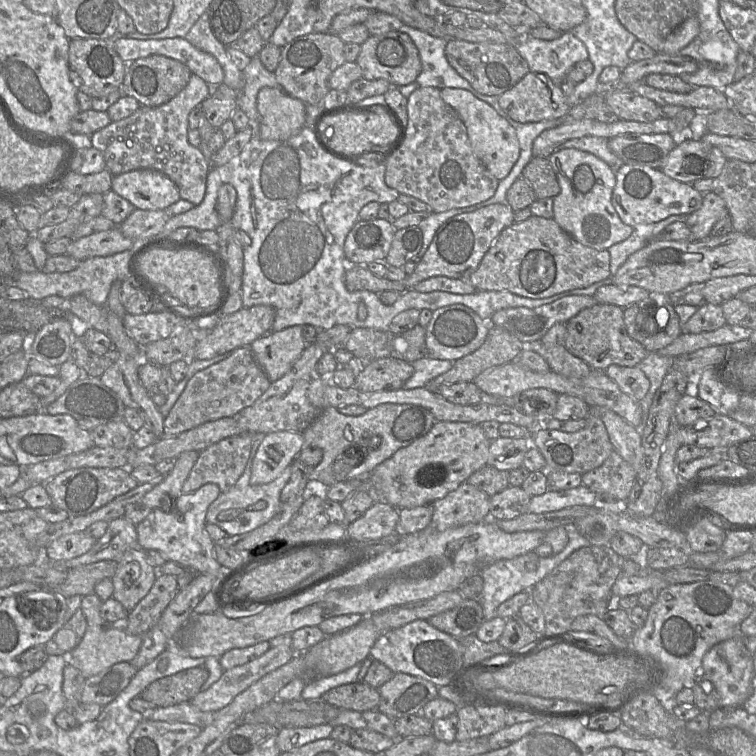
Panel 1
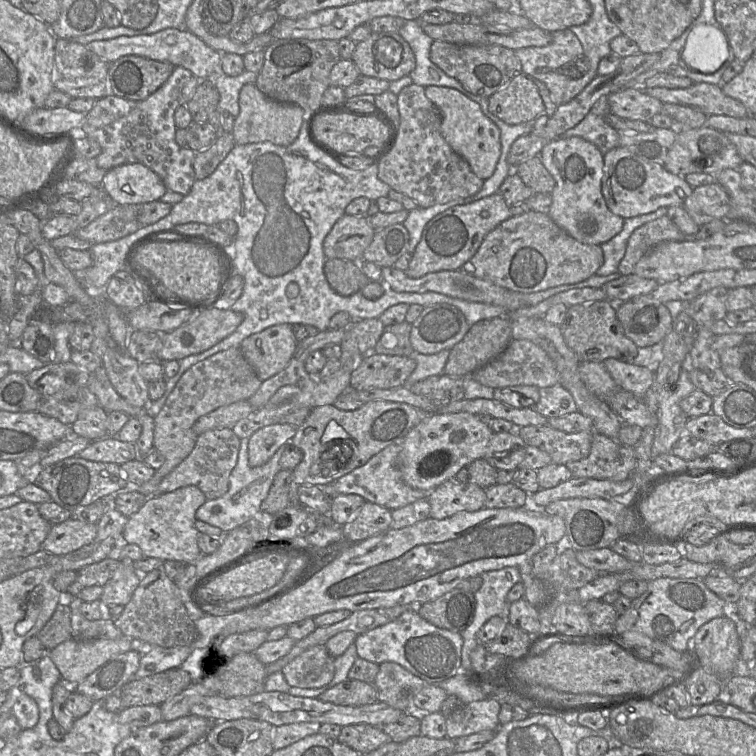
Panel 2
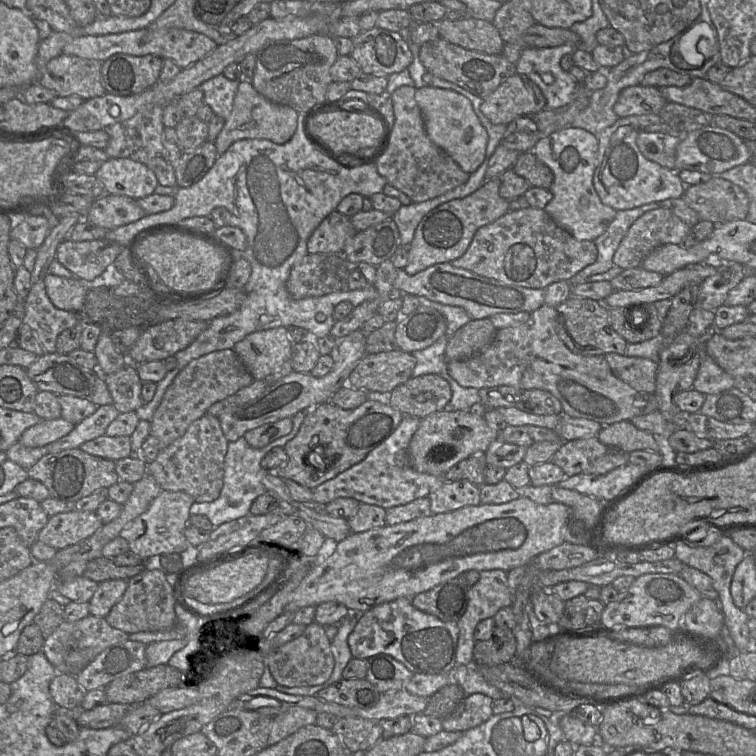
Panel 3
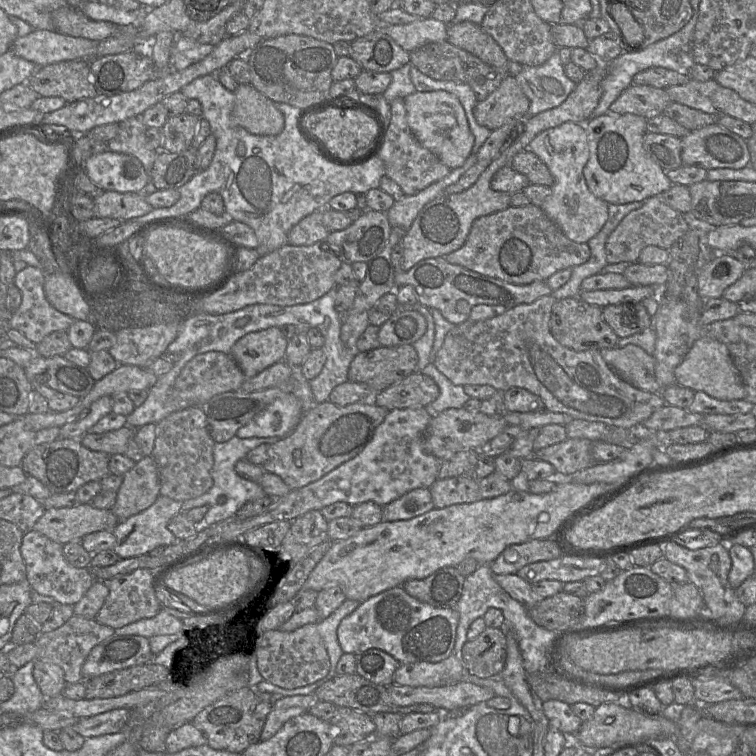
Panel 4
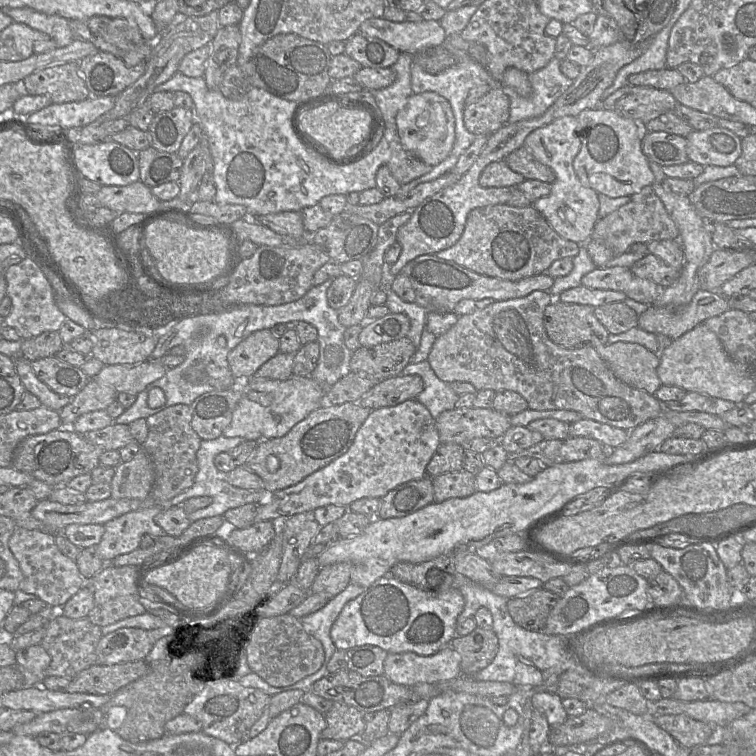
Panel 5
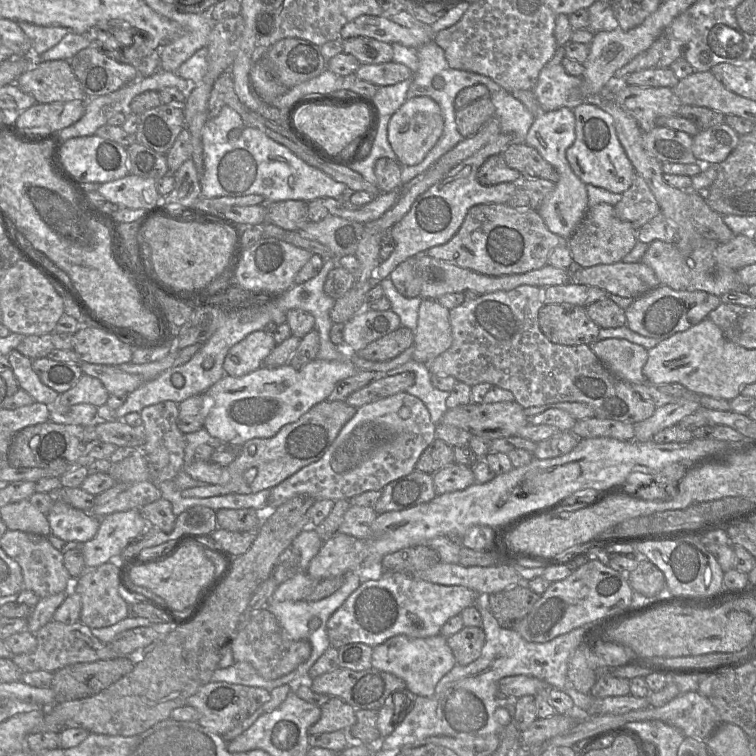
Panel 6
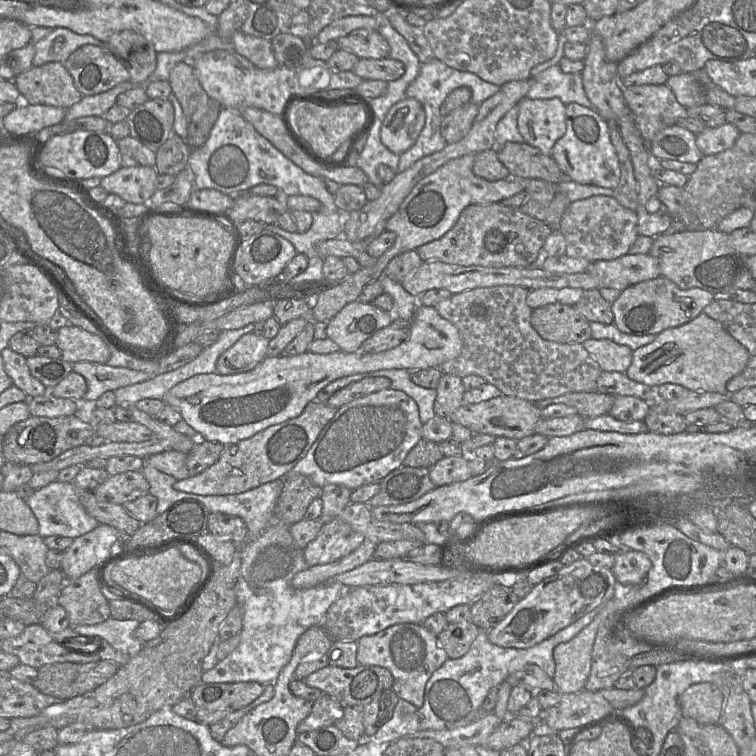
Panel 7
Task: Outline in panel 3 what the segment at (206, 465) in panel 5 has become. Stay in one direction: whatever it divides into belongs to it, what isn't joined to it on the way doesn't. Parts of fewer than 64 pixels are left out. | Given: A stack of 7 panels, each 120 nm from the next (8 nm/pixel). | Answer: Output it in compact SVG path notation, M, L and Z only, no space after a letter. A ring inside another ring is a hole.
M289 436L280 437L262 448L250 446L244 437L234 442L229 442L224 460L223 488L220 496L213 502L194 502L190 507L191 515L202 515L208 518L214 527L238 519L249 514L253 501L266 492L262 483L263 468L261 461L263 457L275 447L283 447L289 441Z

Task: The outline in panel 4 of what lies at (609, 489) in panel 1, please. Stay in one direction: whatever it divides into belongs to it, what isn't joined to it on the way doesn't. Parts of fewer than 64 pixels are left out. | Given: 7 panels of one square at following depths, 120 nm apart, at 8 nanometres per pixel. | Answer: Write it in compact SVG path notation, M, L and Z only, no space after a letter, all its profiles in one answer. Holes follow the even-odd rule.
M566 438L564 441L534 451L533 458L549 462L556 475L570 475L586 469L595 462L591 455L593 441L584 438Z

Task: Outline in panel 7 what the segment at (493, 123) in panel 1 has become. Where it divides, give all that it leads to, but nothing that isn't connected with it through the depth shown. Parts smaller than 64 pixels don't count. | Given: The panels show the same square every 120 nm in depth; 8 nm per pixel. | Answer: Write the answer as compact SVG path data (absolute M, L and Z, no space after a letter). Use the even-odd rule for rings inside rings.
M405 97L388 111L381 125L381 142L390 151L401 155L417 141L426 121L419 101Z

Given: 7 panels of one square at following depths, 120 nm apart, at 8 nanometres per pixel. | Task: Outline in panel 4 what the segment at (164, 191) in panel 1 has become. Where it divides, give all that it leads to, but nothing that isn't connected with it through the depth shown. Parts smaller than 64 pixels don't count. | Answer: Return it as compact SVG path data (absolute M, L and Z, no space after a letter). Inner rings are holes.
M105 151L90 157L83 171L104 191L142 192L150 176L135 156Z

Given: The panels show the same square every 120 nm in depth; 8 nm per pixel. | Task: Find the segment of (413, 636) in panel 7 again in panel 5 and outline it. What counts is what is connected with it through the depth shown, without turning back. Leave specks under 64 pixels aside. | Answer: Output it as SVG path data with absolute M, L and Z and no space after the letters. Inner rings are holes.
M450 646L430 656L413 652L388 653L384 661L384 675L406 687L417 683L445 683L456 679L461 673L460 658Z

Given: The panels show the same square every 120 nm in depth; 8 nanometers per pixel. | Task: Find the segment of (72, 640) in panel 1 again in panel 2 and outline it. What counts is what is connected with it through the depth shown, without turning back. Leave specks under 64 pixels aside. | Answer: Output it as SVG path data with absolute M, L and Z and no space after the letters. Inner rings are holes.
M58 604L51 618L37 634L47 651L72 638L71 608Z

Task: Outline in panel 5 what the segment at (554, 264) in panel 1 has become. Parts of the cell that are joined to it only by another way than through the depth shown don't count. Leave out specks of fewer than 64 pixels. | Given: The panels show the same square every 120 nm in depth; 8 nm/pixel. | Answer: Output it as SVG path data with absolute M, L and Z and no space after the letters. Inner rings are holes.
M509 204L480 207L467 217L460 239L435 255L453 261L482 275L504 280L521 280L546 273L551 264L562 258L574 258L582 244L562 238L534 208Z

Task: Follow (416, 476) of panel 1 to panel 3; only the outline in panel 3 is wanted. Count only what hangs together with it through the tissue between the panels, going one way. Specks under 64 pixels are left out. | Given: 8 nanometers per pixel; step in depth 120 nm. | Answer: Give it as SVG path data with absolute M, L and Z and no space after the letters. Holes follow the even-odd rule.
M441 410L420 420L409 444L409 456L417 471L443 476L461 460L484 454L497 438L498 431L486 422L484 416L466 410Z

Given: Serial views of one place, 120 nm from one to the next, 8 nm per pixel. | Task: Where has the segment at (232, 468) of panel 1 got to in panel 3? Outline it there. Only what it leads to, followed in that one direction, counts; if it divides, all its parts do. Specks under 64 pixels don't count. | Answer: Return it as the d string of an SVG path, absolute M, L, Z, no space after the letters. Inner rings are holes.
M206 413L192 422L183 436L161 449L154 462L146 464L147 473L154 477L161 490L185 492L198 503L213 502L223 488L228 443L219 420Z

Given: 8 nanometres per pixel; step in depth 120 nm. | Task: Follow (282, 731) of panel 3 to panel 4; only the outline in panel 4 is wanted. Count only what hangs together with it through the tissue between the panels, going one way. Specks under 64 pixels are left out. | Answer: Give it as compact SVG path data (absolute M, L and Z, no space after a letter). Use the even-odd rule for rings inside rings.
M314 693L308 695L284 696L276 700L271 707L260 741L272 738L279 729L291 718L309 712L312 705L318 700Z

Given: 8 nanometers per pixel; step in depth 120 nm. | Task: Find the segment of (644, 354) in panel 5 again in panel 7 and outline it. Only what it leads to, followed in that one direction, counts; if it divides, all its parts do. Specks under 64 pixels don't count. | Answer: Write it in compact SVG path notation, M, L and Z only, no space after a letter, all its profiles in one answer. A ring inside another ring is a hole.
M593 338L584 341L582 345L603 371L625 373L631 365L633 350L626 345L609 339Z

